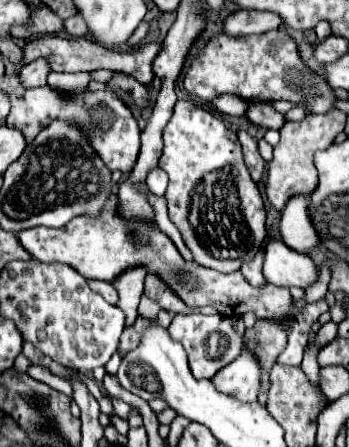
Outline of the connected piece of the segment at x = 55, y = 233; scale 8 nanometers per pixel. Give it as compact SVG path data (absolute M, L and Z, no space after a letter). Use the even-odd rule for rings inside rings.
M113 192L107 202L103 204L103 210L99 216L81 214L73 218L63 228L31 228L21 230L17 234L23 248L39 262L59 262L75 268L81 276L93 278L93 280L107 280L113 282L119 274L125 270L143 266L149 274L155 274L167 282L167 286L189 306L189 308L201 308L201 306L215 306L219 314L223 316L243 316L247 312L253 312L259 320L273 320L287 328L287 346L279 354L277 364L289 364L299 366L303 360L303 350L309 344L309 334L313 322L329 310L329 304L325 300L317 300L311 304L305 304L301 310L295 308L295 302L287 288L279 288L273 284L265 284L263 288L253 288L241 272L223 274L215 272L211 268L203 268L197 262L185 260L171 238L163 234L157 224L139 222L139 220L127 220L119 214L119 198Z

